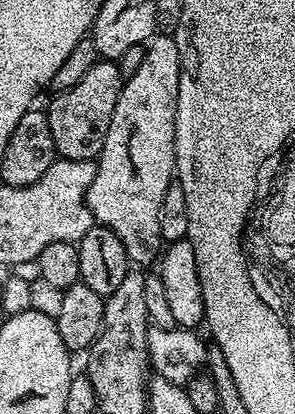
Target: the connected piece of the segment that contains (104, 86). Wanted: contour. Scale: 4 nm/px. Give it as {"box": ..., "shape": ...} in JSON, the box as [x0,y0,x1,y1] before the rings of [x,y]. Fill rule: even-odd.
{"box":[47,60,122,162],"shape":[[[99,60],[84,74],[79,84],[71,84],[71,88],[52,95],[53,103],[47,106],[51,140],[55,140],[55,148],[64,161],[91,162],[100,154],[103,140],[107,140],[107,128],[111,128],[111,116],[115,116],[122,81],[116,61]]]}

